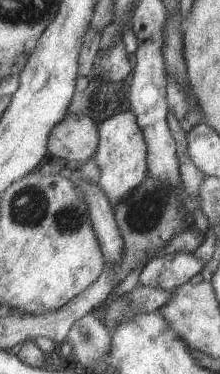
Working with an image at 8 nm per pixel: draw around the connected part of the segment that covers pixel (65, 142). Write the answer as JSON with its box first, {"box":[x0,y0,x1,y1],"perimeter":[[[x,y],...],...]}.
{"box":[46,113,98,166],"perimeter":[[[67,113],[49,131],[46,150],[61,163],[79,166],[94,157],[98,131],[85,113]]]}

